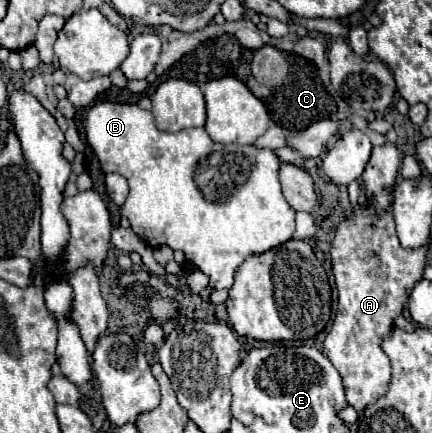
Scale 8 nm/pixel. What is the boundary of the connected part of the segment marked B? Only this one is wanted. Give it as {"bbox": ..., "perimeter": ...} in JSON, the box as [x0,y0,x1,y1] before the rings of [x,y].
{"bbox":[85,104,295,288],"perimeter":[[[95,104],[85,120],[85,136],[105,174],[117,172],[129,182],[129,196],[121,214],[129,218],[133,232],[147,240],[153,248],[169,246],[181,250],[201,272],[211,278],[213,288],[229,288],[235,280],[237,268],[249,254],[261,254],[281,246],[293,238],[295,210],[287,204],[281,182],[281,158],[271,148],[257,148],[253,144],[217,144],[203,128],[189,128],[183,132],[161,132],[153,122],[153,114],[141,110],[137,104]]]}

